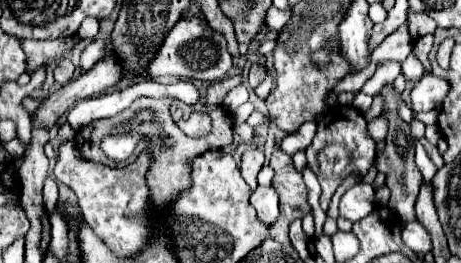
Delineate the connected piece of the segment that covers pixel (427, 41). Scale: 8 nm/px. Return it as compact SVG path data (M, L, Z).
M425 35L425 37L417 39L417 43L413 45L413 53L421 59L421 63L425 65L427 71L431 69L431 67L429 67L429 61L427 61L427 55L429 55L431 47L433 47L433 35Z

